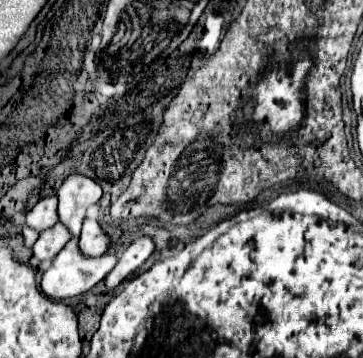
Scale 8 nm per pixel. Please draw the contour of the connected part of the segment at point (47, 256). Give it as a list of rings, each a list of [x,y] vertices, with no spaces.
[[[57,223],[39,235],[37,243],[33,245],[33,255],[39,261],[51,261],[65,247],[69,239],[71,239],[71,233],[65,229],[65,225]]]

